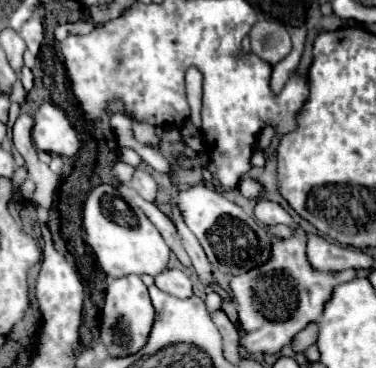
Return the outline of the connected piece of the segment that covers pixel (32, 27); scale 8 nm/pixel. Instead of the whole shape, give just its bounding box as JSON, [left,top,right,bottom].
[19,17,43,53]

